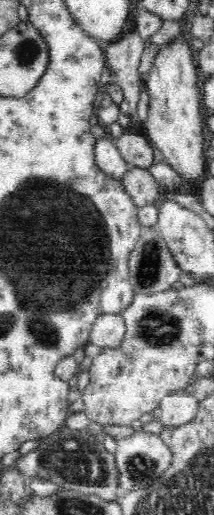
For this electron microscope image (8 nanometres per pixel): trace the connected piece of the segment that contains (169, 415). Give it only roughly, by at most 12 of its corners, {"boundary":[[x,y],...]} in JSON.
{"boundary":[[177,391],[157,404],[163,428],[192,422],[198,401]]}

